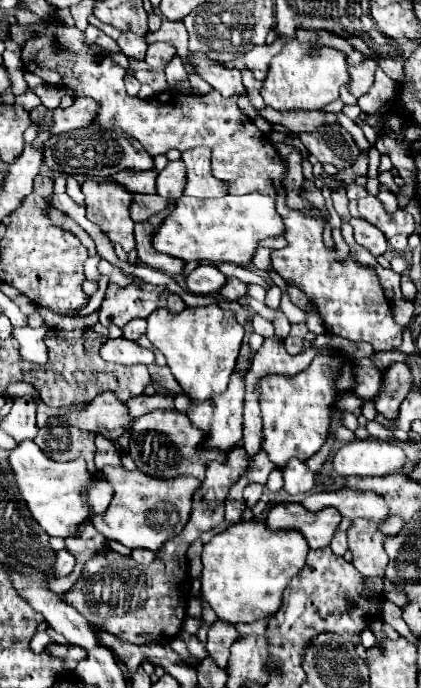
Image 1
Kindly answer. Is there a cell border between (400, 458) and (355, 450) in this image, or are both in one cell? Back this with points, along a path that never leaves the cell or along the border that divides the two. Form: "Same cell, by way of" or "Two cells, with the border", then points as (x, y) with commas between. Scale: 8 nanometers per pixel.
Same cell, by way of (377, 455)

